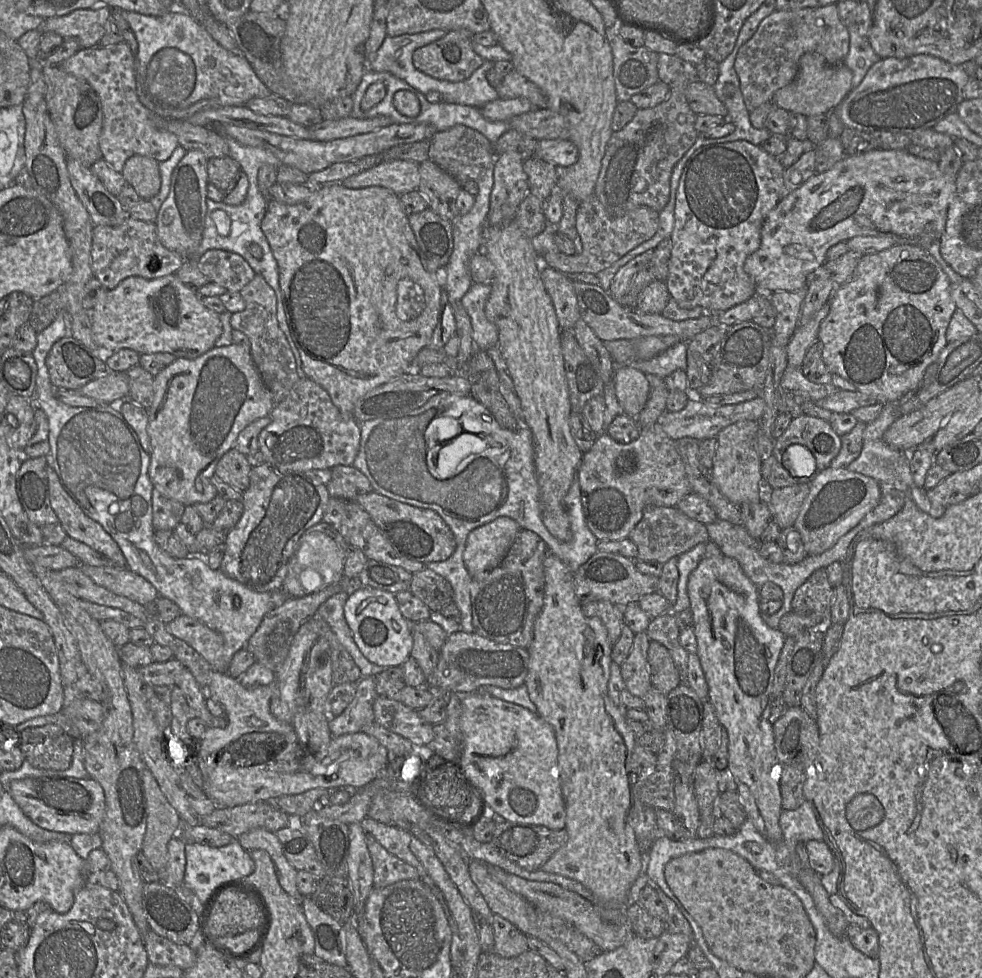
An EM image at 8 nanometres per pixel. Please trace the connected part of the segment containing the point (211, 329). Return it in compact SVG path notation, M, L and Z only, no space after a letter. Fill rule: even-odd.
M170 274L151 280L142 278L140 276L129 277L123 280L113 290L108 290L97 303L97 305L89 312L89 314L92 324L93 340L97 344L98 348L104 349L108 352L117 352L121 349L130 349L139 354L170 353L176 358L195 359L209 351L211 348L215 347L215 342L220 337L223 330L219 314L205 307L198 292L194 292L184 285L176 274Z

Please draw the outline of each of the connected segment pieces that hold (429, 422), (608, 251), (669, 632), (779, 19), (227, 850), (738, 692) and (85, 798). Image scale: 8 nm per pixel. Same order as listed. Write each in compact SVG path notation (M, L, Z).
M441 392L441 393L438 393L437 395L432 396L424 405L422 405L421 407L415 410L408 411L406 413L400 413L397 415L391 415L388 417L376 418L376 419L372 419L372 420L364 421L364 422L359 422L359 423L360 423L360 445L359 445L359 451L352 463L352 466L360 470L368 478L373 488L373 491L403 504L407 504L407 505L422 508L422 509L434 510L440 515L440 517L449 526L449 528L451 529L455 537L456 549L454 553L451 555L451 557L449 557L445 561L432 562L432 563L427 563L425 565L426 566L425 569L433 570L435 573L445 578L451 584L454 591L454 603L459 609L461 614L460 624L456 623L455 621L446 619L439 612L431 612L430 614L430 621L438 624L446 632L447 635L450 636L451 634L459 632L461 630L467 633L474 632L473 619L472 619L471 595L470 595L472 577L467 571L466 566L464 564L464 559L463 559L468 535L474 529L481 527L485 524L488 524L498 517L502 517L502 516L509 517L515 520L522 529L530 530L536 533L538 536L540 536L547 546L548 553L551 553L557 556L571 570L571 572L576 571L582 564L584 564L592 555L594 555L597 552L597 543L599 542L599 540L590 531L590 529L588 528L585 522L585 517L584 517L583 508L582 508L582 501L581 501L581 490L580 490L580 485L578 480L578 471L563 501L564 509L570 521L572 538L567 542L560 541L557 538L555 538L553 535L551 535L551 533L545 527L543 523L543 519L542 519L543 508L540 502L540 491L539 491L539 485L537 482L535 465L534 465L534 446L533 446L532 432L522 419L518 419L517 429L515 430L505 429L501 427L498 424L498 422L495 420L495 418L492 416L492 414L482 404L476 401L472 396L459 395L459 394L454 394L450 392Z
M595 194L579 203L576 214L576 229L583 243L581 254L567 255L560 251L542 255L545 267L554 268L564 274L597 274L610 267L629 251L651 239L658 230L659 213L647 206L627 212L621 217L611 216Z
M670 611L651 618L645 631L650 641L662 644L669 651L683 682L686 682L688 653L679 642L680 629L676 624L676 616Z
M836 4L772 12L760 22L754 35L740 47L734 62L747 111L750 113L762 104L772 102L775 92L797 77L799 60L805 53L818 53L829 65L843 63L849 52L849 40L848 28L841 22Z
M234 838L228 845L222 847L186 843L185 857L184 884L195 893L200 904L215 887L226 882L244 879L255 870L255 863L249 851L240 845L238 838Z
M724 554L716 557L703 557L697 568L690 574L687 593L690 601L690 610L693 614L693 627L697 640L697 652L701 667L703 669L707 684L708 684L708 700L712 703L716 710L718 720L728 734L728 769L733 775L734 781L737 784L737 793L743 804L747 818L750 818L756 829L771 843L777 844L783 840L783 833L779 824L779 818L782 811L782 797L780 790L780 765L777 760L773 724L769 721L770 708L772 705L772 687L774 681L775 668L784 645L785 636L777 628L770 628L762 619L760 605L760 594L758 588L747 577L741 568L739 562L733 558L727 557Z
M39 777L14 780L8 791L23 813L37 826L69 836L99 833L105 812L105 794L92 778Z

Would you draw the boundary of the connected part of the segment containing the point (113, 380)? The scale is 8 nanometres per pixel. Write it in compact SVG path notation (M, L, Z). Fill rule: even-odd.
M106 371L99 378L87 383L79 391L101 404L128 399L129 382L126 372Z

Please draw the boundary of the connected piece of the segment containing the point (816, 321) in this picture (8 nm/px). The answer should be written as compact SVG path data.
M826 303L805 324L798 324L787 350L787 367L802 368L804 357L810 346L818 340L818 331L821 322L829 313L829 303Z

